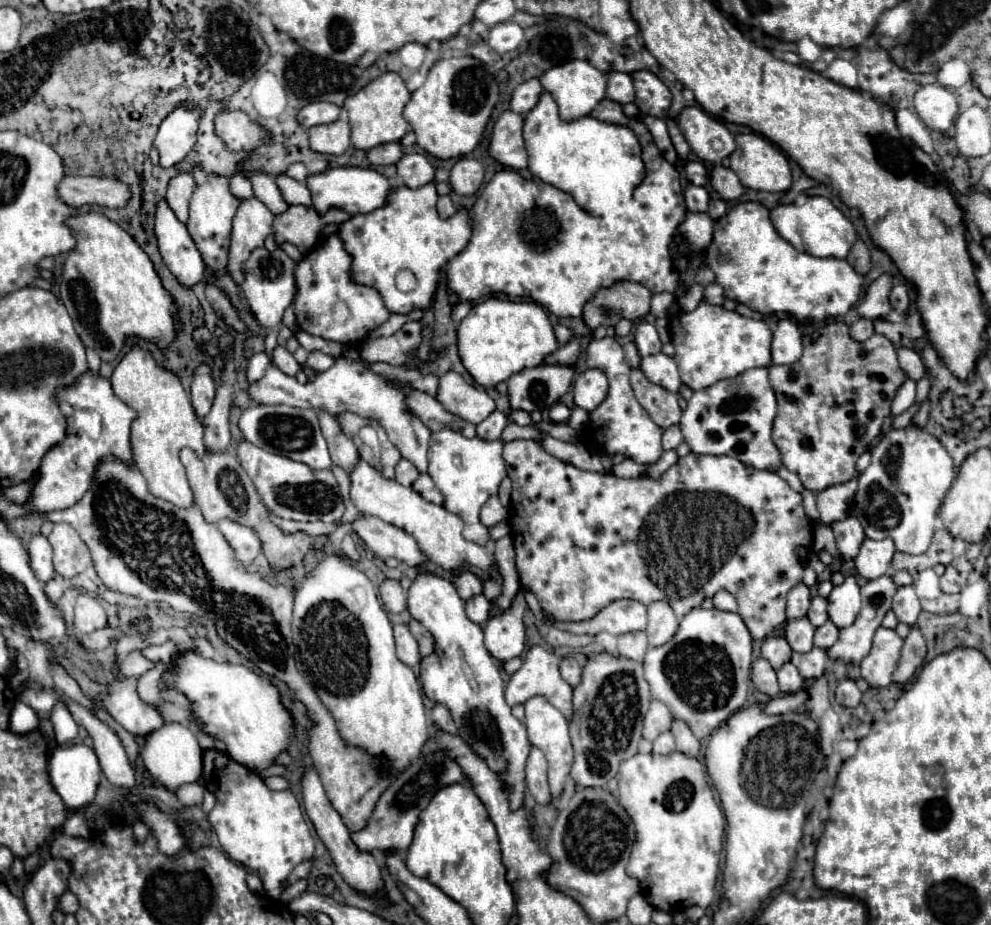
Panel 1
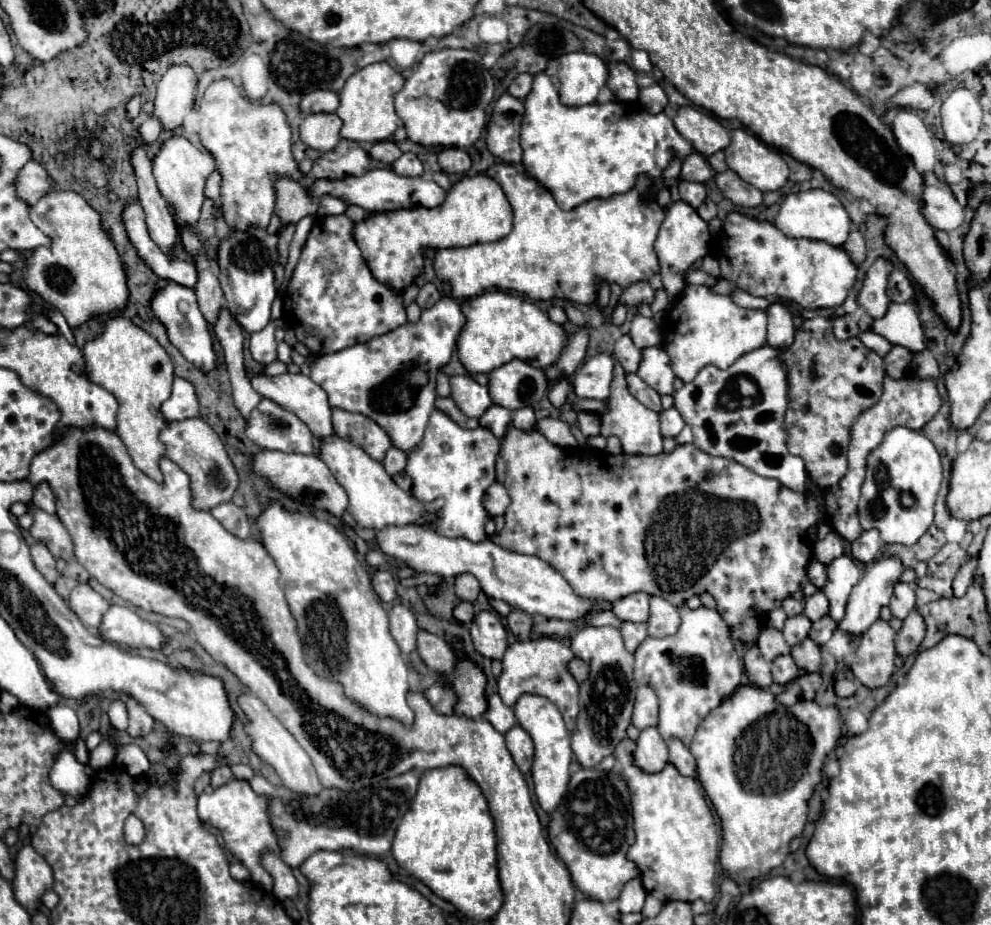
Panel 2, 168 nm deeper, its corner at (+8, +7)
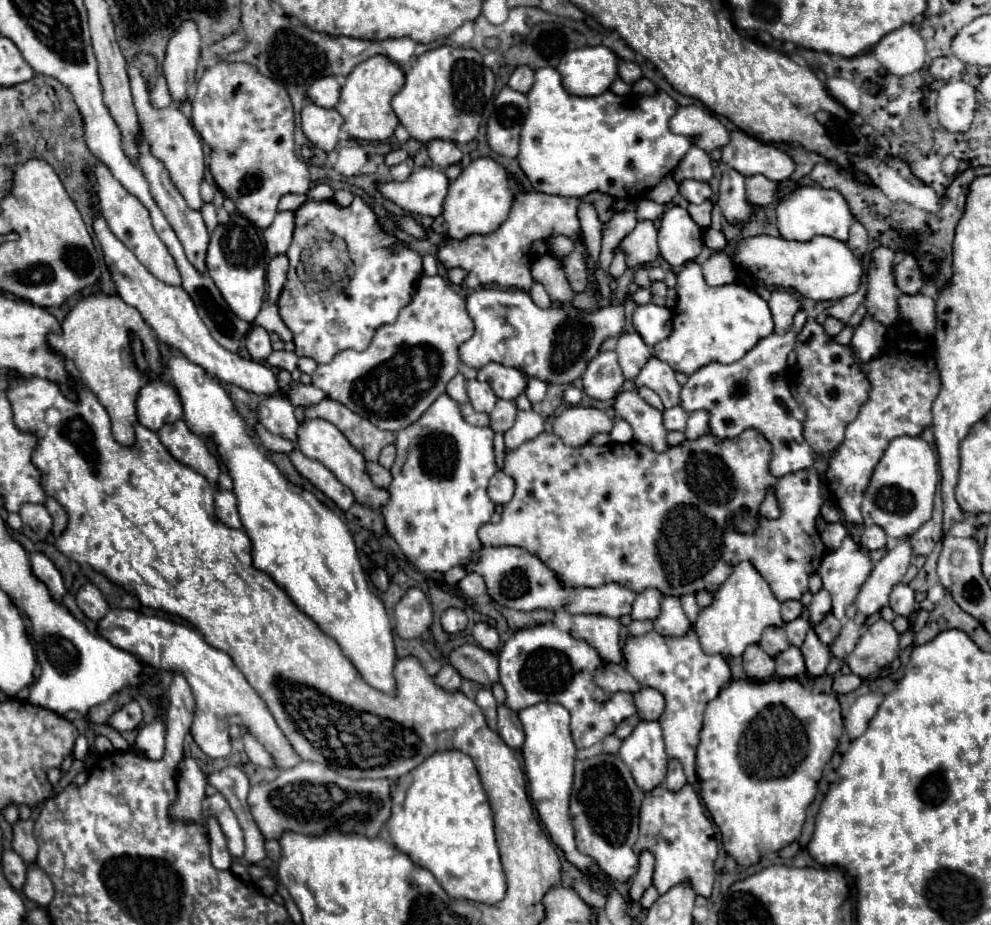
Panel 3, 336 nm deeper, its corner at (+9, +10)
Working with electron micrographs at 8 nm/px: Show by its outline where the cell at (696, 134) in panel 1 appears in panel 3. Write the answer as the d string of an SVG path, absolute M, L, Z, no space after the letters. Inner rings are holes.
M680 106L670 120L670 130L690 138L692 144L706 152L722 148L730 142L730 134L720 120L700 106Z

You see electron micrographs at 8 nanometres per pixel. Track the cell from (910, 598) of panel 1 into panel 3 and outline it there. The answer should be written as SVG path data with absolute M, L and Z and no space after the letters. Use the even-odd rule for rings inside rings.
M898 584L890 594L890 608L900 616L910 616L914 612L914 608L916 608L914 590L910 586Z

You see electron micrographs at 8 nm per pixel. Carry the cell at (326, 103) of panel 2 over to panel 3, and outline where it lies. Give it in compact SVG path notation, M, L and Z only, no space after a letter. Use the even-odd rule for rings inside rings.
M322 76L322 80L314 80L308 88L308 98L322 108L334 108L340 98L340 88L342 86L336 76Z

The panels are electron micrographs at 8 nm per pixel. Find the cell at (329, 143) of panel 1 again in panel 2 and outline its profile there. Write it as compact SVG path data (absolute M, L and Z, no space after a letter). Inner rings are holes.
M335 113L307 115L301 125L301 141L317 151L331 151L341 135L341 119Z

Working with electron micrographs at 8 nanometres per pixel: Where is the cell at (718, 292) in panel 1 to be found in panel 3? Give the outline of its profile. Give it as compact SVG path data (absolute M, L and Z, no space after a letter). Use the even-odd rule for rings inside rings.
M804 310L796 314L796 320L786 334L770 334L762 338L756 348L752 348L742 360L734 364L720 364L712 362L692 376L682 386L680 406L686 412L694 410L708 410L710 412L710 430L718 438L734 438L746 428L758 428L768 442L772 444L772 462L770 472L774 476L784 476L790 472L798 472L810 468L814 464L814 456L810 444L806 442L804 434L804 412L792 398L792 392L784 380L786 370L786 356L796 346L798 330L806 322Z

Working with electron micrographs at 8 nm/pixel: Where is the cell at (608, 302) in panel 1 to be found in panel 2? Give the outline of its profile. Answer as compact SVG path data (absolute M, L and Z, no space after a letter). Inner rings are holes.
M639 281L639 283L631 283L627 289L623 289L621 303L627 307L637 307L643 303L651 303L653 295L655 295L655 291L649 287L649 283Z

